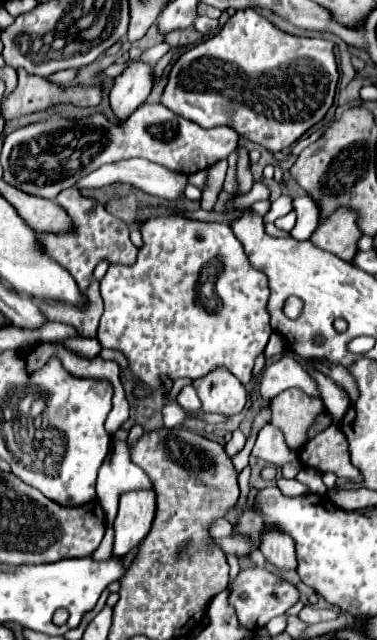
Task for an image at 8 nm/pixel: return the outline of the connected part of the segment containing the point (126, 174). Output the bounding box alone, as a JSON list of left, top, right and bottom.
[76,157,188,201]

